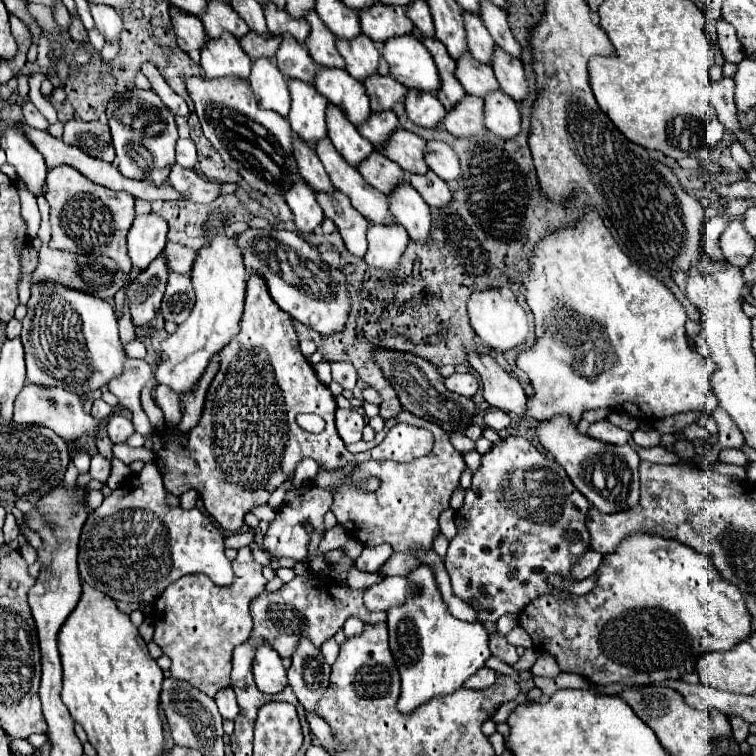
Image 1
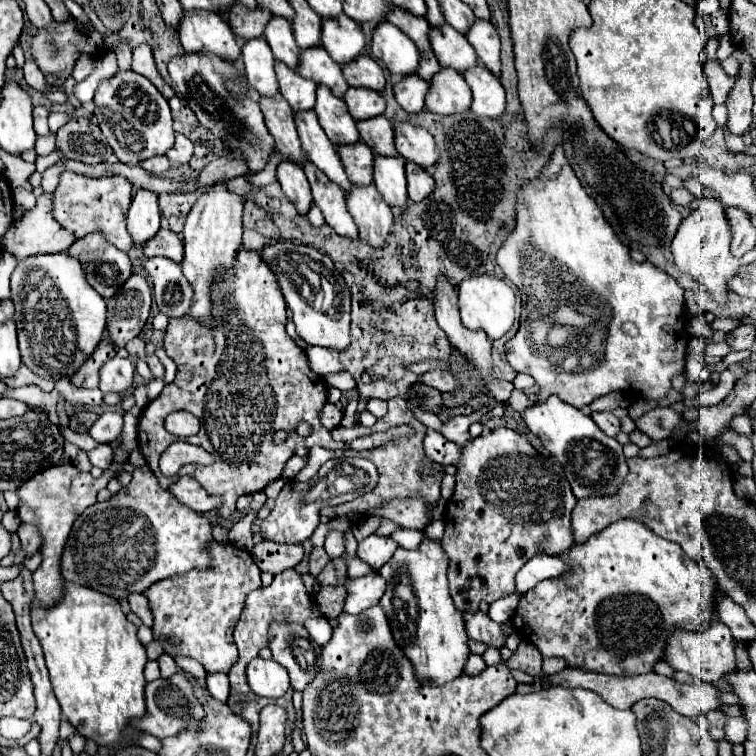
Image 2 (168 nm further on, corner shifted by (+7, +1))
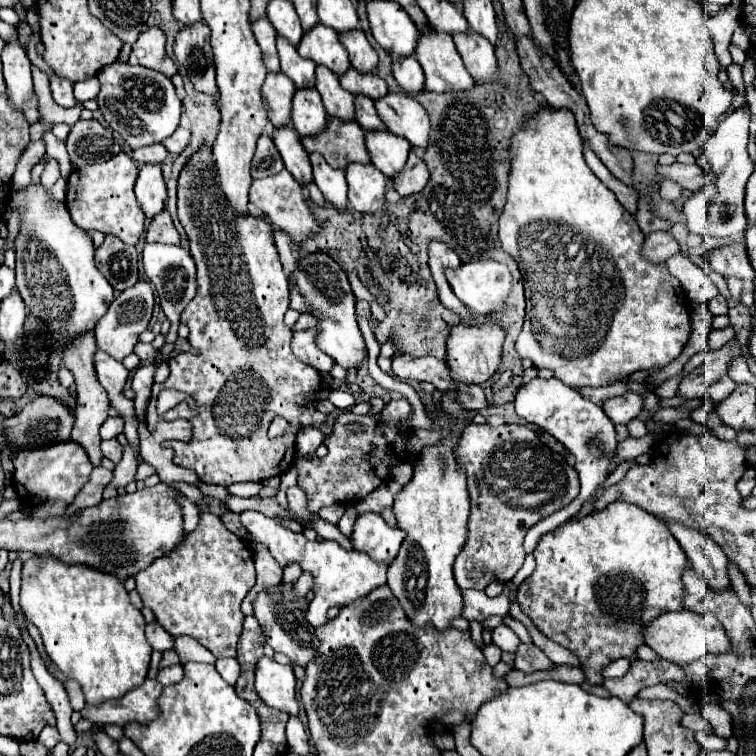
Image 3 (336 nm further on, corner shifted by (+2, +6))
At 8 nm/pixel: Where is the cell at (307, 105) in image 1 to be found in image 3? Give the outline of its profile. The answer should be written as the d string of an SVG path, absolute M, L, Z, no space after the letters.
M282 35L276 37L276 45L278 45L278 55L280 55L282 71L294 81L294 85L298 89L314 87L314 83L316 83L316 79L314 79L316 63L312 59L302 59L298 55L296 47L292 43L288 43L286 37L282 37Z

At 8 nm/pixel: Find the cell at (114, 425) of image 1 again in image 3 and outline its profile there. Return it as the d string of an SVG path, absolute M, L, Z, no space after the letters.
M108 417L106 423L100 427L100 435L102 439L114 439L122 433L124 429L124 421L120 417Z

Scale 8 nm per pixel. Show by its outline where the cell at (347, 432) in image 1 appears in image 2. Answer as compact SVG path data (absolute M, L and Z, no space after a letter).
M327 404L327 408L321 414L321 420L329 430L335 430L341 424L341 418L343 418L343 412L335 404Z

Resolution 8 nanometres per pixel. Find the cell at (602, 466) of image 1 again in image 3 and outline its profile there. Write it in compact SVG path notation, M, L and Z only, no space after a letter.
M534 377L526 385L522 385L516 391L516 413L528 423L534 423L540 429L548 431L576 457L576 471L582 483L578 501L582 505L608 477L608 465L618 445L614 423L610 423L608 415L602 411L600 405L584 399L576 389L566 387L562 381L554 377L552 379Z

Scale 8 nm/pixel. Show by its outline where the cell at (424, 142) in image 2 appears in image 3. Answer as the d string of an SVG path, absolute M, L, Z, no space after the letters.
M388 93L374 101L386 129L408 139L414 147L426 147L430 135L430 119L426 109L406 93Z

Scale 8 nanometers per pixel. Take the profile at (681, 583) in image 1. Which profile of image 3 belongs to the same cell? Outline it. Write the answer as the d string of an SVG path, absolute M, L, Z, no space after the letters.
M614 501L610 507L598 511L598 515L568 519L540 537L534 549L534 559L534 573L522 581L522 587L518 587L520 607L548 639L566 647L580 659L590 685L602 685L604 677L600 673L608 667L608 661L620 657L636 659L636 649L644 641L642 625L666 611L684 609L682 573L690 565L686 553L668 527L656 515L642 511L642 507Z

